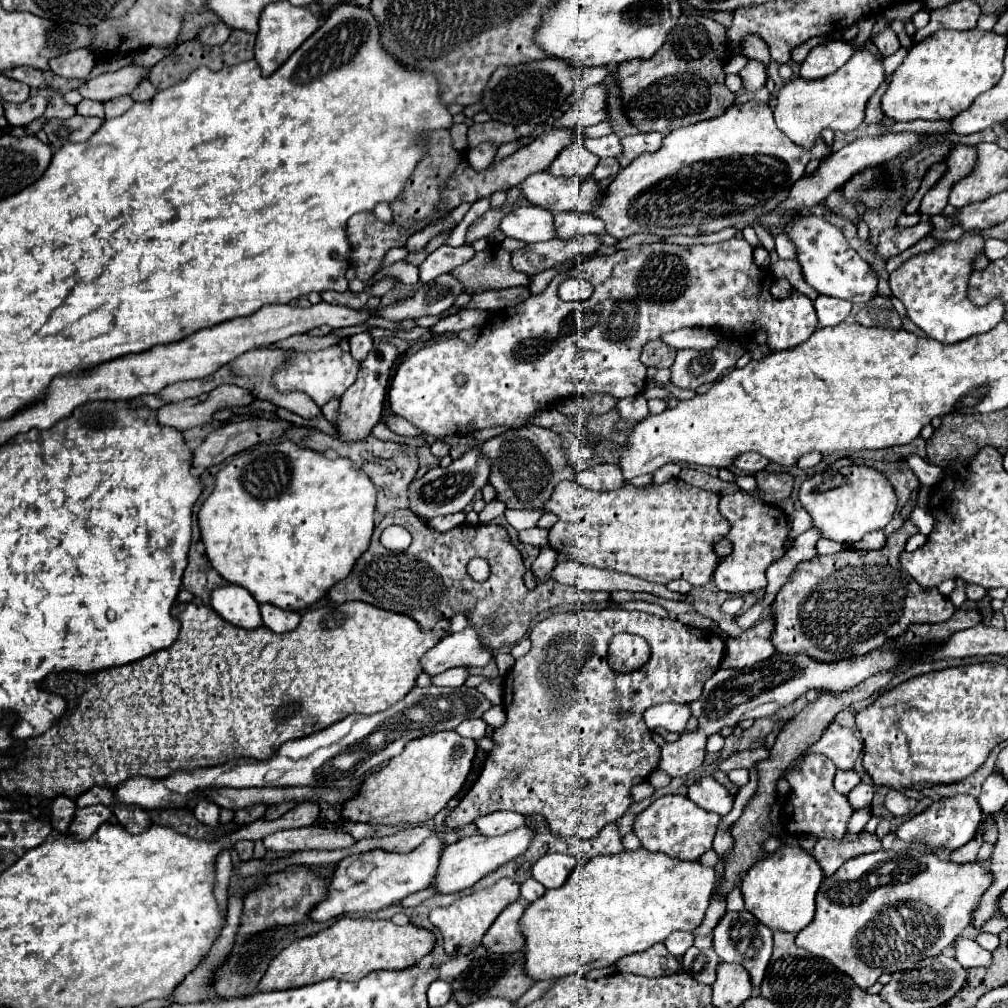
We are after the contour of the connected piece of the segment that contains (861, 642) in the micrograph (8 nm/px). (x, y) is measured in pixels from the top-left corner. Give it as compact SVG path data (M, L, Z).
M905 519L879 551L847 549L799 563L771 605L775 611L777 651L787 655L805 653L815 661L839 661L885 645L889 639L903 635L911 623L947 621L955 613L953 603L935 587L923 589L899 567L899 553L905 549L907 539L917 533L919 527Z

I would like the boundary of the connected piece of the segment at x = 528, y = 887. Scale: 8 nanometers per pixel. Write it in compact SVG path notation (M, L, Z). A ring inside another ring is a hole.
M533 877L527 879L523 885L521 885L521 897L527 901L527 903L533 903L537 901L539 897L543 897L545 893L545 887L541 883L537 883Z

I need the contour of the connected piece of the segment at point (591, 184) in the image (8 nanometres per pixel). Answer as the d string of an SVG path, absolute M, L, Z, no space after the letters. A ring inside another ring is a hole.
M549 171L529 175L521 185L521 197L535 207L551 213L589 211L599 199L601 189L595 179L555 179Z

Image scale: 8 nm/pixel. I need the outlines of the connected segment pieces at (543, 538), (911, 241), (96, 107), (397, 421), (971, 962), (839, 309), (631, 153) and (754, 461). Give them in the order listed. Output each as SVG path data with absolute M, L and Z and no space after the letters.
M533 527L533 529L525 529L519 533L519 541L521 543L531 543L535 547L543 547L547 545L547 533L545 529L539 529L539 527Z
M931 219L921 221L915 227L893 227L893 229L887 229L881 233L877 249L883 257L893 257L893 255L903 253L905 249L909 249L911 245L915 245L923 237L931 235L931 231L933 231Z
M83 99L75 109L81 115L89 115L89 117L95 115L95 117L101 117L103 119L103 107L101 107L99 101L87 101L87 99Z
M389 415L389 417L385 419L385 425L387 425L393 433L403 435L403 437L415 437L415 435L421 433L419 429L415 429L409 421L405 421L405 419L399 417L399 415Z
M969 925L959 935L959 939L953 943L953 953L955 953L955 959L965 967L965 969L971 969L971 967L987 967L991 963L991 953L981 949L975 938L977 931Z
M819 295L815 299L815 311L819 327L835 327L847 319L847 315L851 313L851 303L829 295Z
M639 133L639 135L631 135L631 137L621 139L623 153L617 157L619 165L627 167L639 155L657 151L661 147L661 139L663 139L663 135L659 135L659 133Z
M743 453L743 455L739 455L737 459L735 459L735 467L739 469L739 471L743 471L743 473L755 473L755 471L761 471L761 469L765 469L767 467L767 459L763 457L763 455L759 455L759 453Z

